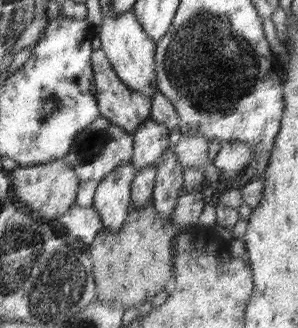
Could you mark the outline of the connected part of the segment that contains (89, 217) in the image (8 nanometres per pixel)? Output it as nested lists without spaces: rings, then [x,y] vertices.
[[[78,204],[73,205],[67,214],[58,218],[56,224],[62,232],[75,236],[89,246],[105,229],[100,212],[94,206],[83,208]]]

